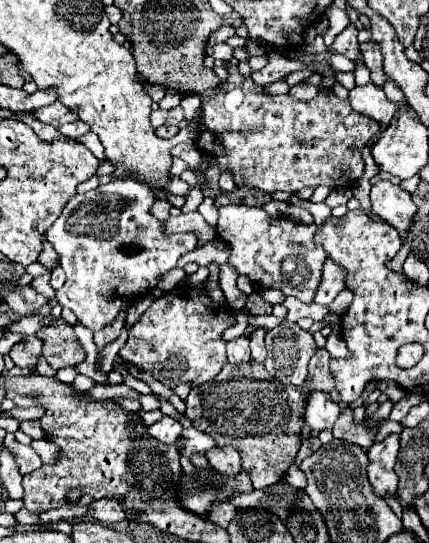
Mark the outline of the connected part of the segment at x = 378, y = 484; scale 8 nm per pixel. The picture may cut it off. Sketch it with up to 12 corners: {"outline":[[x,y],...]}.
{"outline":[[400,435],[368,449],[368,479],[382,497],[396,493]]}

